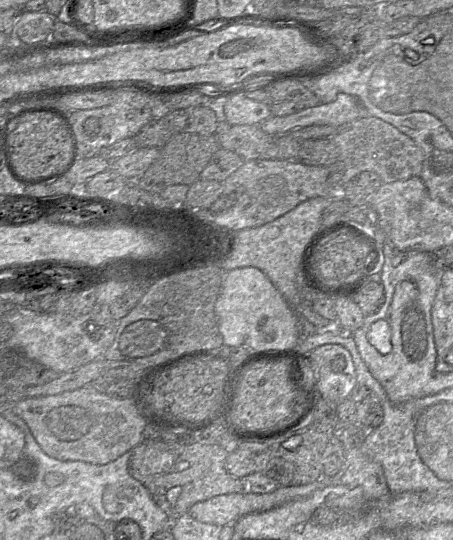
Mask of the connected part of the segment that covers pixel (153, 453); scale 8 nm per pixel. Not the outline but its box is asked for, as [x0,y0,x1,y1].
[129,441,279,522]

